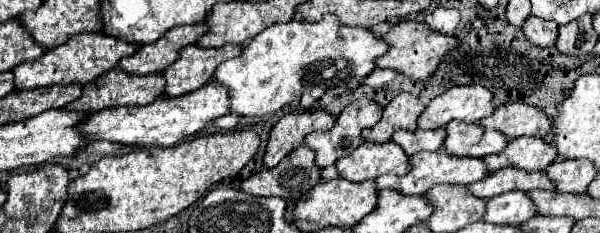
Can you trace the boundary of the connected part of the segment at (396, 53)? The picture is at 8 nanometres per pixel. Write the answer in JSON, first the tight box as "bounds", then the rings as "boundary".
{"bounds":[376,20,458,80],"boundary":[[[400,20],[398,24],[394,24],[390,28],[388,34],[382,36],[382,40],[390,46],[390,50],[384,56],[378,58],[376,66],[396,70],[396,72],[404,74],[410,80],[426,80],[426,78],[430,78],[430,74],[436,70],[442,56],[458,44],[456,38],[434,32],[432,28],[428,28],[426,24],[416,22],[416,20]]]}

